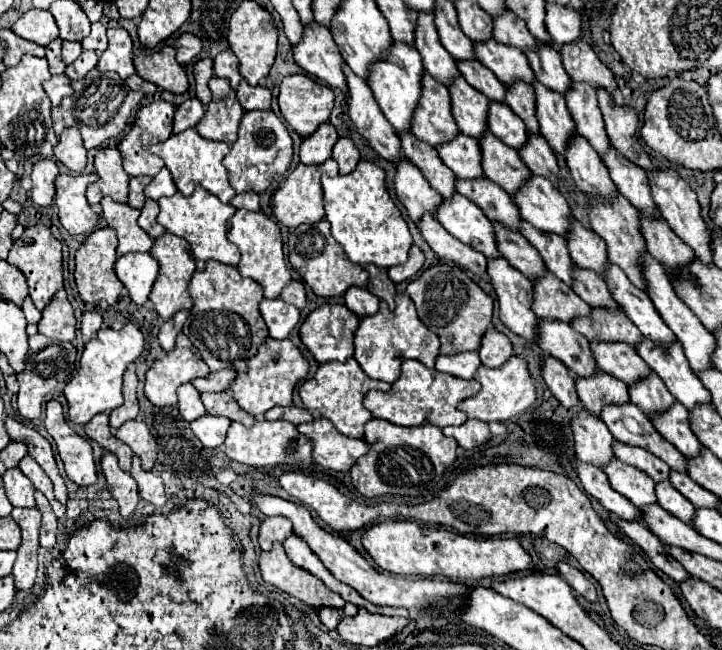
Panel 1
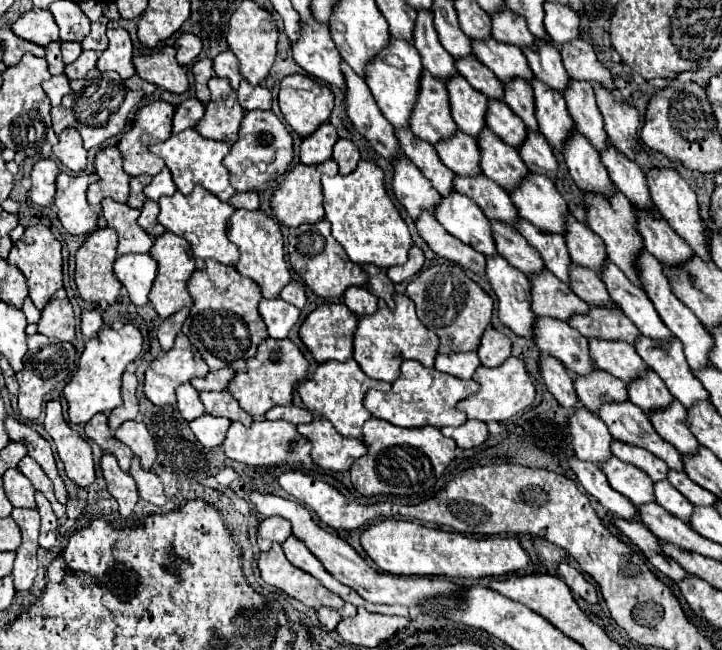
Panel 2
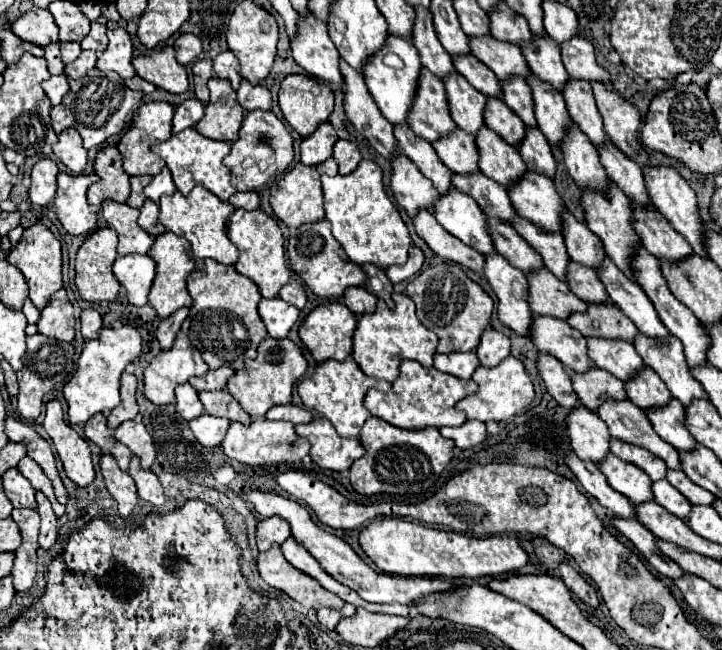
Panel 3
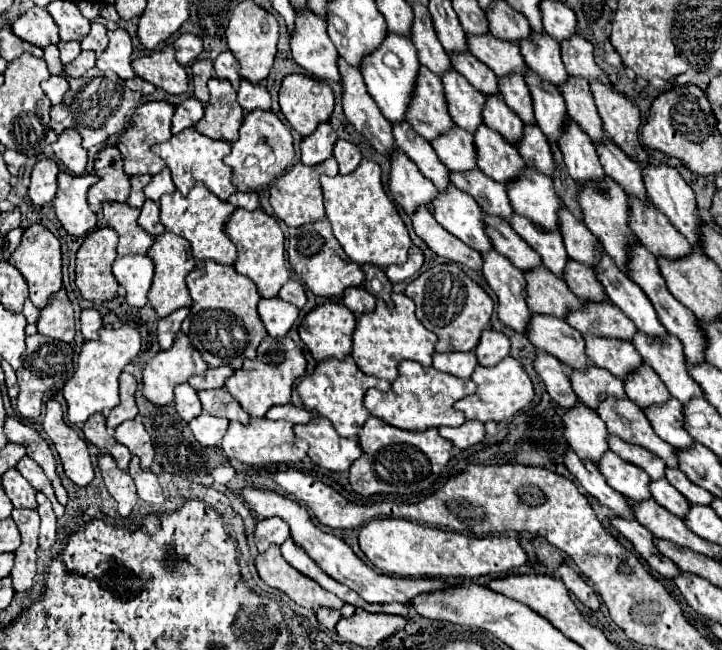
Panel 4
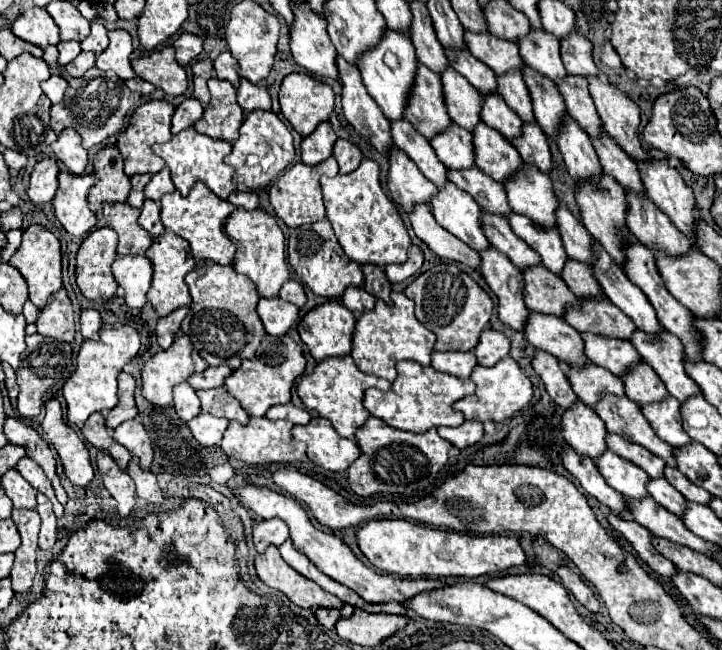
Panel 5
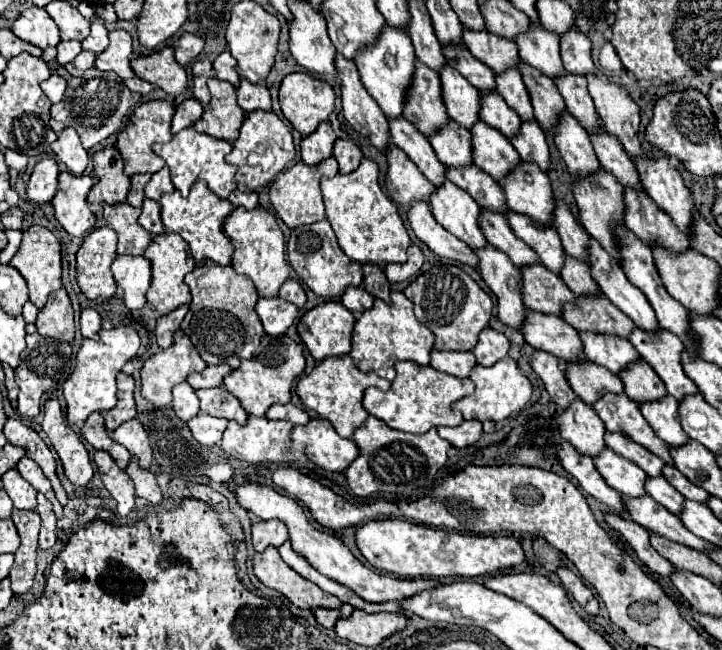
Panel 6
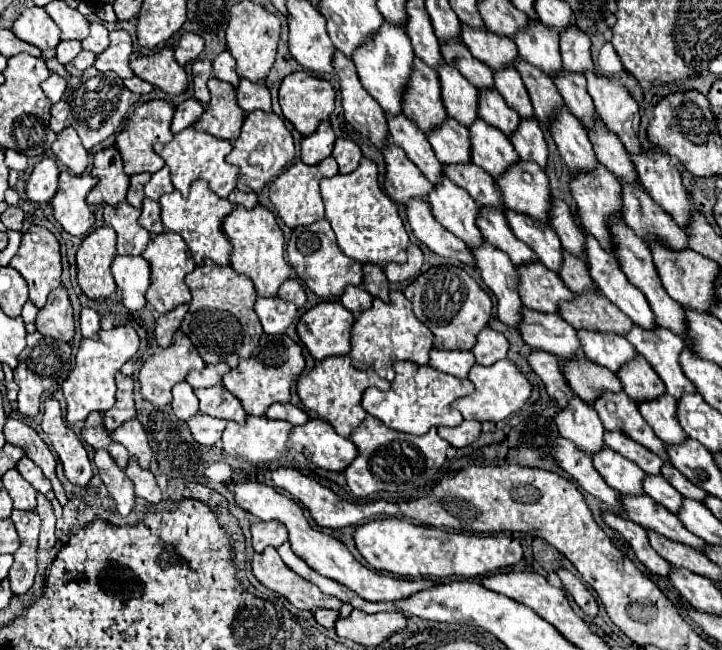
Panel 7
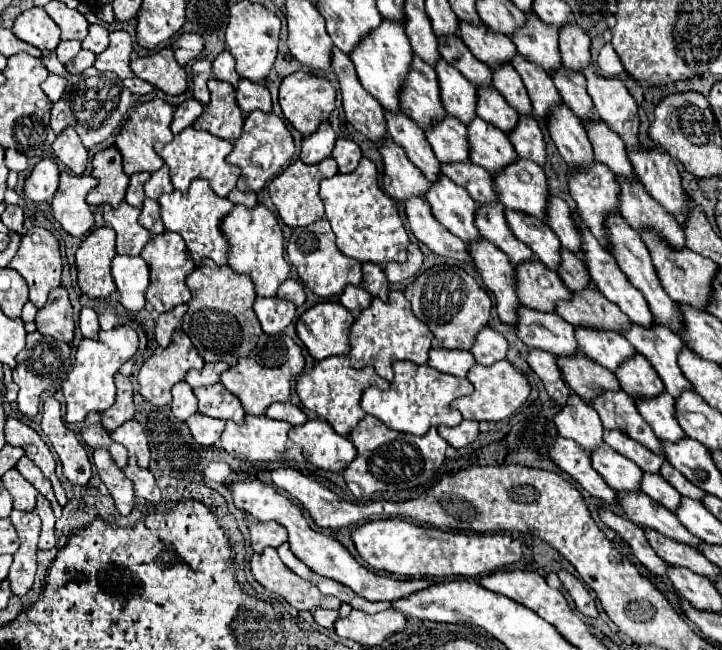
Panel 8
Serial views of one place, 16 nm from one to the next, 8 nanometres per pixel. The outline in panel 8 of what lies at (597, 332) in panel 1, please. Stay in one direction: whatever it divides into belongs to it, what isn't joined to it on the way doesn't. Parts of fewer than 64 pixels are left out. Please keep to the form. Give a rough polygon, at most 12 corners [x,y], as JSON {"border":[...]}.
{"border":[[596,288],[562,300],[560,314],[574,328],[632,328],[628,316]]}

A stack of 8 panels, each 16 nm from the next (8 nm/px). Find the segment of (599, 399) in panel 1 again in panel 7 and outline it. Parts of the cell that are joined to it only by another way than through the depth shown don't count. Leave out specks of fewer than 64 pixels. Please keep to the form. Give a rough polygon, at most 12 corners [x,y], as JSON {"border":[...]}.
{"border":[[562,360],[570,388],[588,404],[622,392],[618,376],[592,360]]}

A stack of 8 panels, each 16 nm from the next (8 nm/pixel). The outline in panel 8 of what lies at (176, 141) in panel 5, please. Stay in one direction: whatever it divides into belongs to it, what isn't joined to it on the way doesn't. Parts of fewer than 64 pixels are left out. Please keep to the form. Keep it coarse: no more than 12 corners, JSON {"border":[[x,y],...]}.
{"border":[[190,128],[154,150],[174,188],[208,180],[222,198],[240,168],[226,162],[228,140]]}

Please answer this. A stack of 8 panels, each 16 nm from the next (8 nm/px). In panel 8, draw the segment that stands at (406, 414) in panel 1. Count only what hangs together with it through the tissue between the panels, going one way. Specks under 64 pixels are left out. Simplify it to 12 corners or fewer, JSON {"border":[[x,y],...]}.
{"border":[[396,362],[390,390],[370,386],[362,408],[388,428],[426,434],[458,426],[450,402],[466,378]]}

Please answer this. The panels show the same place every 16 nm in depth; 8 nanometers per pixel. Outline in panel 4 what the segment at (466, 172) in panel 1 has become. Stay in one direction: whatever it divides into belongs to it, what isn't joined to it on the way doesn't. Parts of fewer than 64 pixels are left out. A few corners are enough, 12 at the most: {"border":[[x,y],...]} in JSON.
{"border":[[462,128],[432,146],[452,172],[478,168],[474,136]]}

